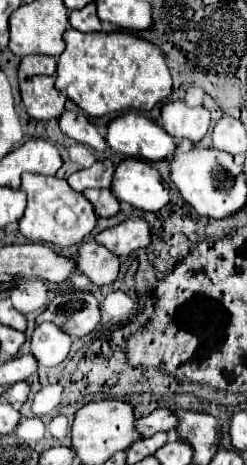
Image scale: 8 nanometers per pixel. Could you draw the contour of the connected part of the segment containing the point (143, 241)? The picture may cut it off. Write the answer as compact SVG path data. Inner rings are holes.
M126 219L114 227L104 229L94 237L98 243L104 243L110 251L116 251L116 255L124 257L132 251L144 249L152 243L152 229L148 221L144 219Z

